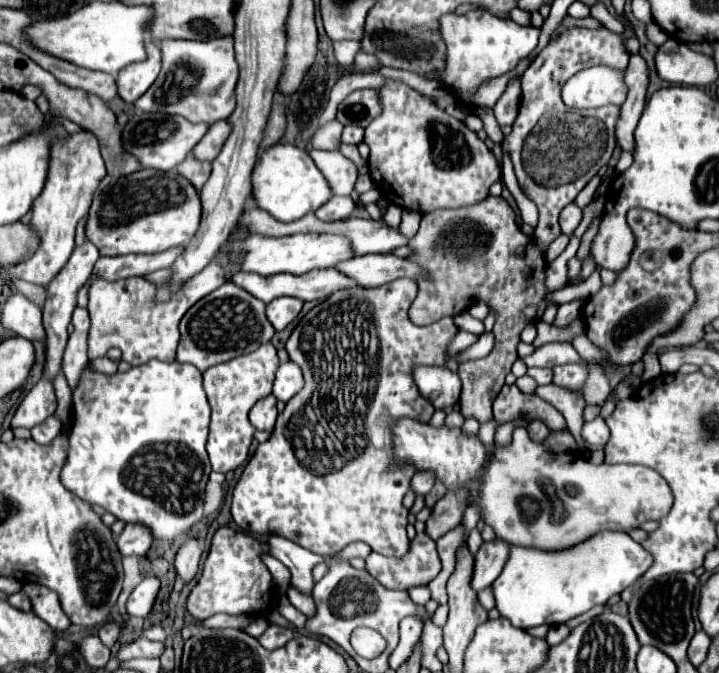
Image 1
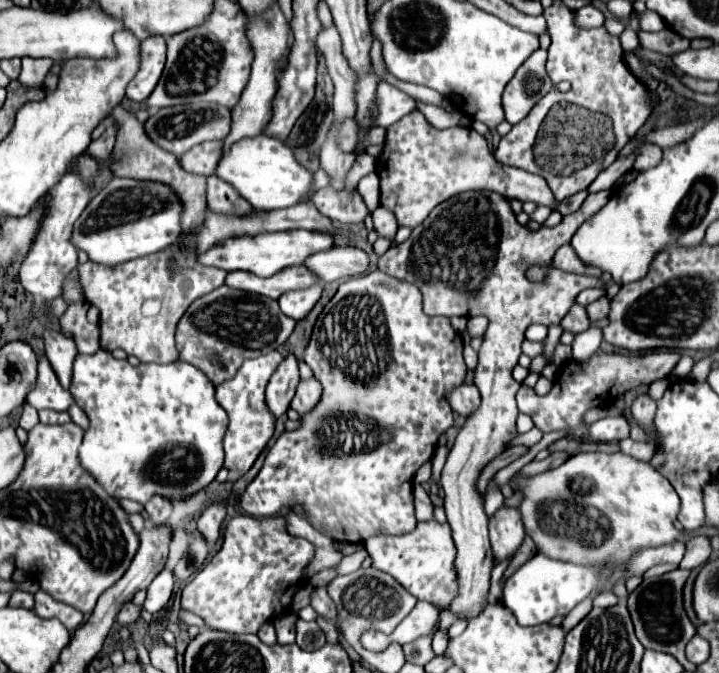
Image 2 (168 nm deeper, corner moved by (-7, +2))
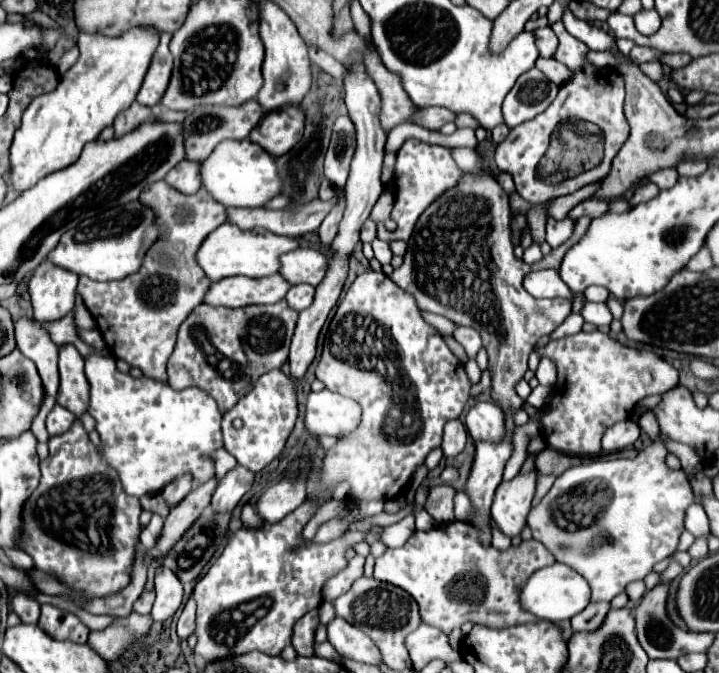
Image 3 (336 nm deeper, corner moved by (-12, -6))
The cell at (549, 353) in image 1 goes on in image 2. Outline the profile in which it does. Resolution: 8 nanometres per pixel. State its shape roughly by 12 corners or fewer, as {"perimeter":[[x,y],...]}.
{"perimeter":[[603,417],[589,427],[595,443],[629,437],[625,417]]}

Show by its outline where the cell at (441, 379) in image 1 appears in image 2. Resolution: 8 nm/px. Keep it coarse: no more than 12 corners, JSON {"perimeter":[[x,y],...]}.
{"perimeter":[[461,383],[447,391],[451,409],[469,417],[479,405],[473,383]]}

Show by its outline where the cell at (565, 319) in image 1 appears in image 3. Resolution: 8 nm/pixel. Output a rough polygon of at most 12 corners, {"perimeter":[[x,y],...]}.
{"perimeter":[[588,287],[584,297],[594,303],[606,301],[606,287]]}

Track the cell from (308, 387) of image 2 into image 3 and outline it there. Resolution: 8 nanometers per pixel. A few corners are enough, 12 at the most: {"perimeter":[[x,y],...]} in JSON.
{"perimeter":[[334,391],[308,395],[312,435],[358,427],[360,405]]}

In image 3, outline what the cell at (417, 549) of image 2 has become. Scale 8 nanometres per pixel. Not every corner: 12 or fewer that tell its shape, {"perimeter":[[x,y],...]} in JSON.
{"perimeter":[[474,525],[414,531],[374,579],[450,635],[540,621],[520,591],[554,555]]}

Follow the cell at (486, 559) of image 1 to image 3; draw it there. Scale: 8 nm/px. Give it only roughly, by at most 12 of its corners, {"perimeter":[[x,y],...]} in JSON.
{"perimeter":[[538,471],[498,485],[492,517],[508,537],[520,535]]}

